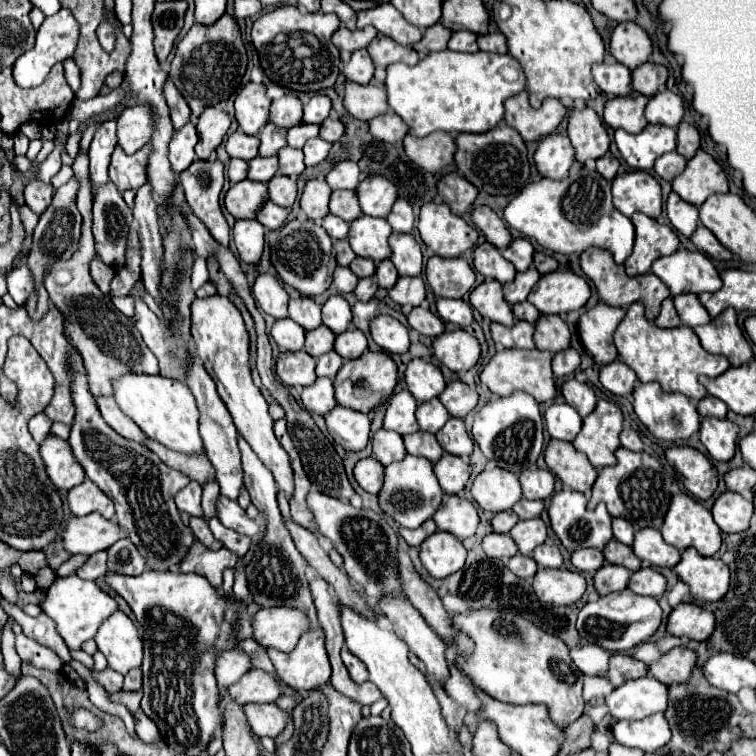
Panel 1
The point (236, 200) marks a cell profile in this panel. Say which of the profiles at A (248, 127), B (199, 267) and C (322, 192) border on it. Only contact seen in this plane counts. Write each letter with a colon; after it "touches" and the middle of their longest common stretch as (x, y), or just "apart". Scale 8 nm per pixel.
A: apart
B: apart
C: apart

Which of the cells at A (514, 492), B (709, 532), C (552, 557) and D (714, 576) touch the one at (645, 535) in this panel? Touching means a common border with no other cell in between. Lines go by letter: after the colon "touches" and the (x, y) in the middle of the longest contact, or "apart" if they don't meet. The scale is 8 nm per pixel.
A: apart
B: touches (669, 543)
C: apart
D: touches (679, 561)

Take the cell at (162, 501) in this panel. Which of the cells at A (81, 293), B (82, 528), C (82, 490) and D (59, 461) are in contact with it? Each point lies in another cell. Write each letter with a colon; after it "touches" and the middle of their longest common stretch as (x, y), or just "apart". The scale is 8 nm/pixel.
A: touches (85, 373)
B: touches (119, 527)
C: touches (104, 493)
D: touches (75, 459)

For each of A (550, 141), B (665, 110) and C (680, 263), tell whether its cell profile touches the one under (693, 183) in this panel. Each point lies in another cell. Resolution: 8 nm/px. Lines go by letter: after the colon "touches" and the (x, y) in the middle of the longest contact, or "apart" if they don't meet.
A: apart
B: apart
C: apart

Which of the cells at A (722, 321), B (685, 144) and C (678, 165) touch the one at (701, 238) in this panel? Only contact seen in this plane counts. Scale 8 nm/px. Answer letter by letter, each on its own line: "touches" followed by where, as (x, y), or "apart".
A: apart
B: apart
C: apart

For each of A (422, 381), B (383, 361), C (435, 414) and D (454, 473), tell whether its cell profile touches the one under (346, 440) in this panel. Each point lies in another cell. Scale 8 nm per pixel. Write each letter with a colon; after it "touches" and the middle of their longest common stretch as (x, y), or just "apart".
A: apart
B: touches (354, 409)
C: apart
D: apart

